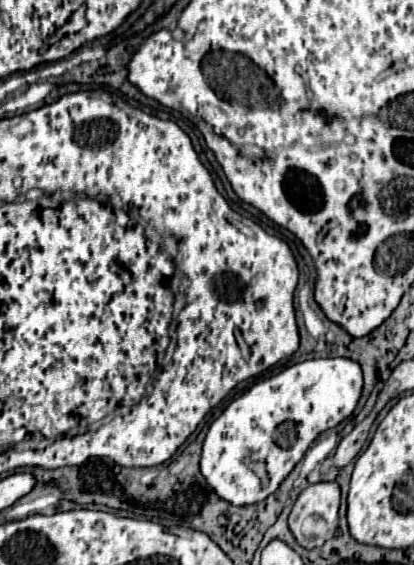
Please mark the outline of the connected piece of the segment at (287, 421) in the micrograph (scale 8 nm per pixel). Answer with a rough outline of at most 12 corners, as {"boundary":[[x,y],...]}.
{"boundary":[[310,359],[210,425],[202,475],[264,501],[354,411],[360,365]]}

